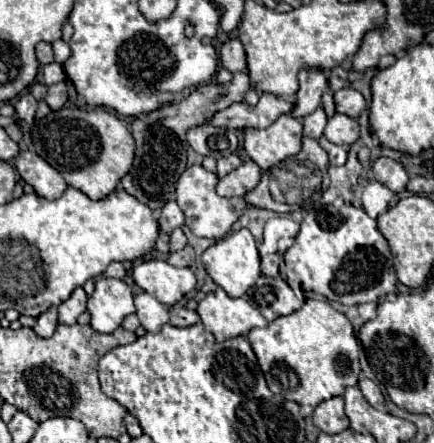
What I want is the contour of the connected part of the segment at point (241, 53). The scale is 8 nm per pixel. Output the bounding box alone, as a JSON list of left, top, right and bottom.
[220,39,248,73]

